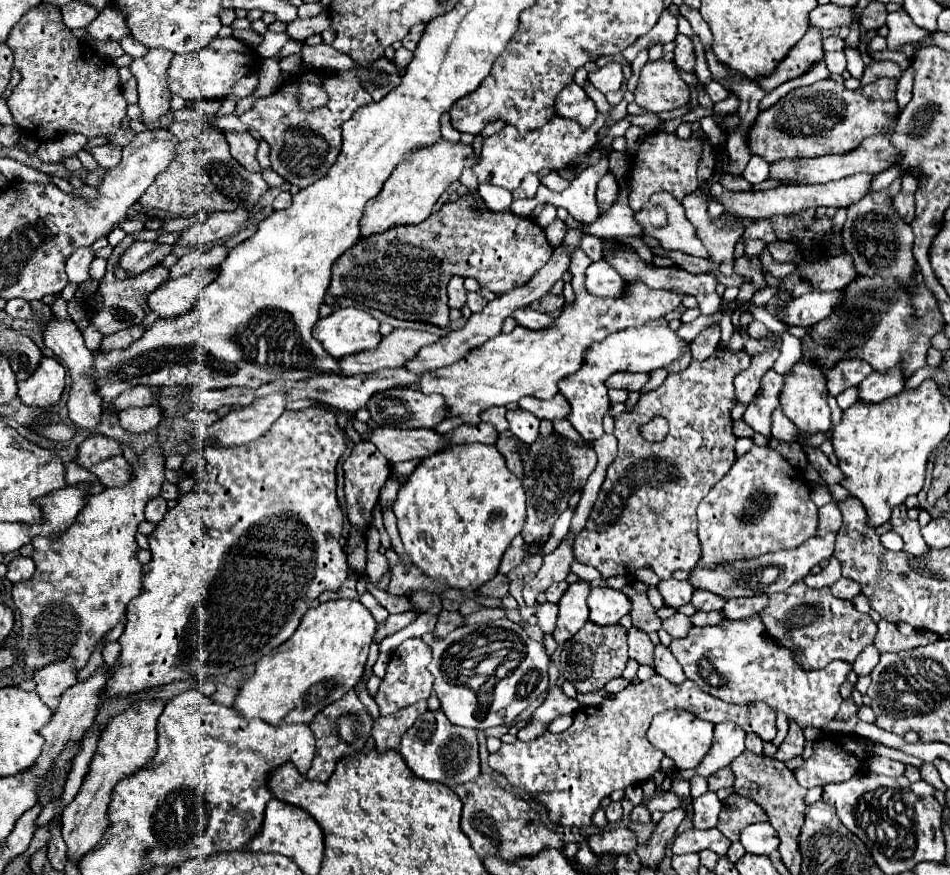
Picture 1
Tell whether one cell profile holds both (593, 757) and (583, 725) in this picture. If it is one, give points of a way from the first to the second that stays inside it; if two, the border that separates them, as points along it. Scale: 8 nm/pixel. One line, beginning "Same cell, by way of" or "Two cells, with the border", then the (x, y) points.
Same cell, by way of (593, 741)

